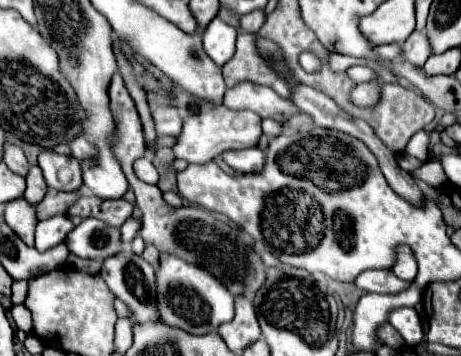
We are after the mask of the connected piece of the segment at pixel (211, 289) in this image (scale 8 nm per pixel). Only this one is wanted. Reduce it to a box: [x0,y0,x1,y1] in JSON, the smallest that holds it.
[156,254,234,334]

